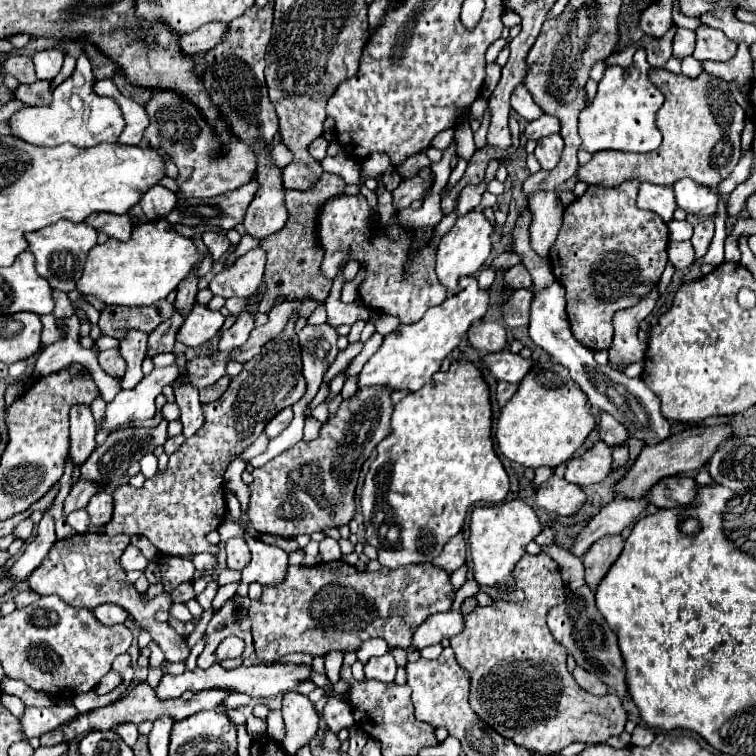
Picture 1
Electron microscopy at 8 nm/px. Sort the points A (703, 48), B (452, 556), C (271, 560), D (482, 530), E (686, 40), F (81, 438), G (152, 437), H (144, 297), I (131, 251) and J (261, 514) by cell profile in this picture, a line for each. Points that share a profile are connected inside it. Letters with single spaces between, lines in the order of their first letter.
A
B
C
D
E
F
G
H I
J

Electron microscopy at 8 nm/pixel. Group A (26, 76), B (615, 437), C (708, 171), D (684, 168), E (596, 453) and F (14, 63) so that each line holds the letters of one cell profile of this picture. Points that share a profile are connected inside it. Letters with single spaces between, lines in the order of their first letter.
A F
B
C D
E

